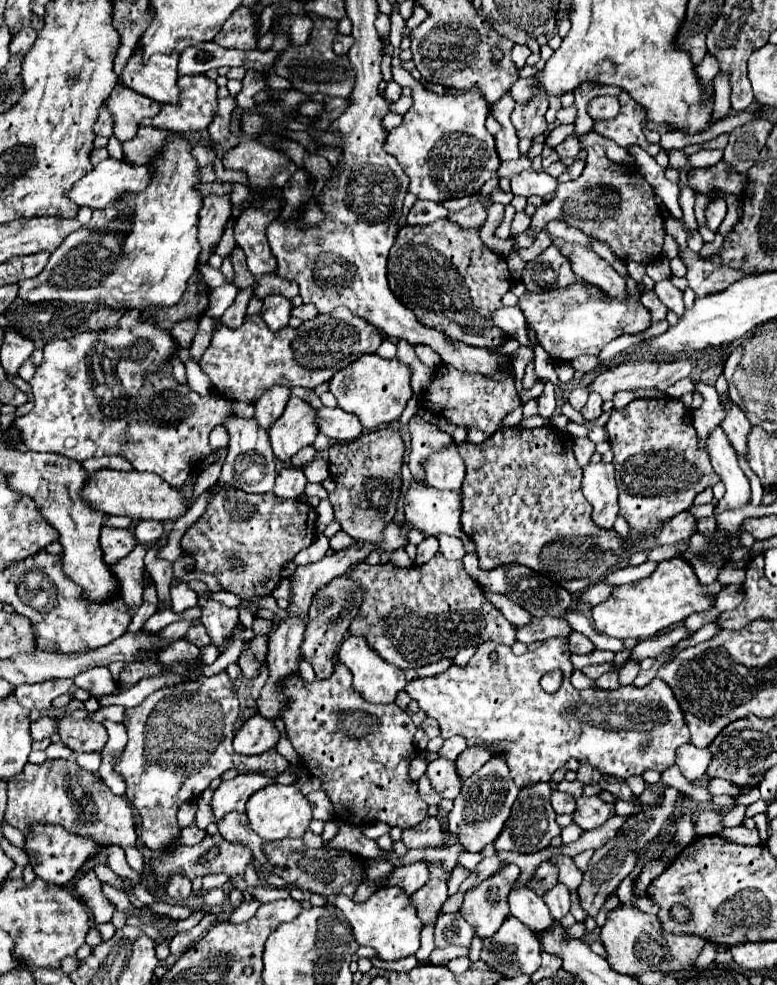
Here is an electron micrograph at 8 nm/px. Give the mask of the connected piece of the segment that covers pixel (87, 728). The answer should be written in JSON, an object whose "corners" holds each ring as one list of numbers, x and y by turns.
{"corners":[[71,717,57,719,57,733,71,751,95,753,107,743,107,729,95,721,73,721]]}

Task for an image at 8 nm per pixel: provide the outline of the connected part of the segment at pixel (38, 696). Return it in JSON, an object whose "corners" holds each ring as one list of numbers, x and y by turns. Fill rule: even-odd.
{"corners":[[57,679,57,681,45,681,39,685,19,685,15,689,15,697,19,705,25,709,47,709,51,707,51,701,63,693,67,693,73,687,73,681]]}

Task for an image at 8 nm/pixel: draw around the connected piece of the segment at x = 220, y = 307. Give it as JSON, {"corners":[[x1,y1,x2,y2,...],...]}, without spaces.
{"corners":[[225,283,225,285,217,287,217,289,213,289,213,291,209,293,209,307,207,307,207,315,211,315,211,317,219,319,219,317,225,313,225,309,233,303,235,295,237,295,237,287,235,287,235,285,231,285,231,283]]}

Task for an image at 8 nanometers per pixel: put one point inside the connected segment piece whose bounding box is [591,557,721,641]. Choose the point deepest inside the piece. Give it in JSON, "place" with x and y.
{"place":[640,610]}

